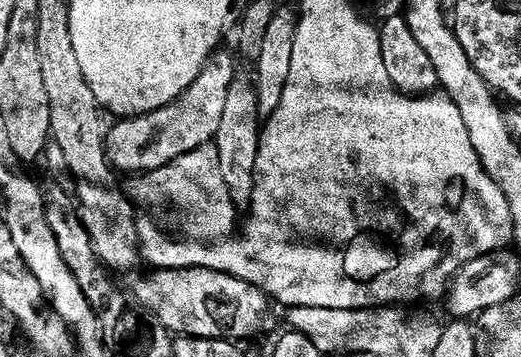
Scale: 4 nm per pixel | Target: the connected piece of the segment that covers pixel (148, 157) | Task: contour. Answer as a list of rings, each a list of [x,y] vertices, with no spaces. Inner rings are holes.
[[[219,49],[210,56],[206,68],[188,85],[188,89],[176,101],[164,105],[147,115],[131,115],[117,120],[118,123],[112,126],[106,133],[106,156],[110,159],[111,167],[122,171],[134,171],[130,173],[145,173],[155,171],[172,161],[176,161],[184,153],[192,153],[200,149],[200,145],[213,143],[218,137],[220,121],[224,117],[224,105],[228,101],[228,89],[232,85],[236,68],[234,68],[234,59],[226,52],[226,49]]]

